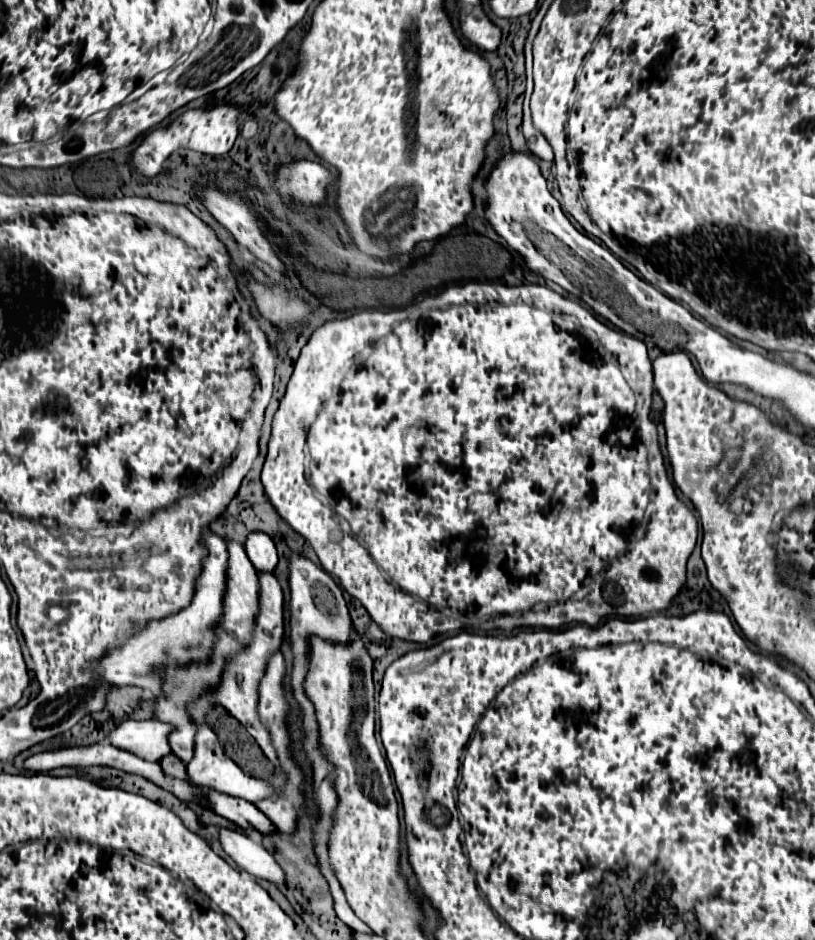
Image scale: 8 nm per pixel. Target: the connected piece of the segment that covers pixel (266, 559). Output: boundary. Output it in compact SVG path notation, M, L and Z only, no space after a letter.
M253 531L245 539L245 551L249 561L257 571L273 571L277 565L277 551L275 543L269 535L261 531Z

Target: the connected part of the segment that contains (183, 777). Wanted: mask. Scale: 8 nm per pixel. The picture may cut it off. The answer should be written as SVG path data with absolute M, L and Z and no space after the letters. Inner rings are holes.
M173 753L165 755L163 759L159 759L159 765L161 765L161 769L163 769L163 773L165 773L165 775L171 775L171 777L175 777L175 779L179 779L179 781L193 783L193 781L189 779L189 775L187 775L185 763L183 763L177 755L173 755Z

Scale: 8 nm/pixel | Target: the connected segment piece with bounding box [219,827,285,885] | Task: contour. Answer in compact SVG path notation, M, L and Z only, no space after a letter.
M219 827L219 841L221 841L223 851L233 861L237 861L237 865L241 869L249 871L255 877L267 879L275 885L285 881L285 875L283 875L281 867L277 865L277 861L273 859L273 855L263 845L249 839L247 835L243 835L235 829Z

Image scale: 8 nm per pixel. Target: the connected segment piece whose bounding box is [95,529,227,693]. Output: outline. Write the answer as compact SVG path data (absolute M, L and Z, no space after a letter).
M203 529L201 533L201 543L207 547L207 557L203 559L203 569L197 577L197 583L195 583L195 593L193 593L193 599L191 599L191 605L181 609L181 613L177 611L175 615L167 615L163 619L151 619L149 623L145 625L135 625L133 627L133 633L127 635L127 641L123 643L122 647L109 650L105 653L103 659L99 659L95 663L95 673L109 683L115 683L115 685L135 685L135 687L141 687L141 689L147 689L151 693L159 693L159 677L155 673L155 667L161 665L161 663L167 663L167 661L179 661L179 663L185 663L189 659L205 659L211 651L211 639L213 637L213 627L219 625L221 621L221 597L223 597L223 563L227 563L227 551L223 547L223 539L217 537L211 529Z

